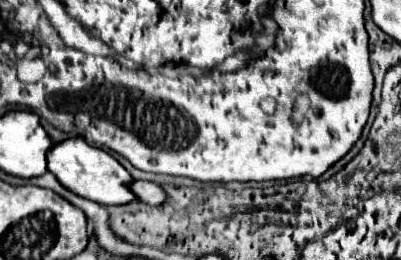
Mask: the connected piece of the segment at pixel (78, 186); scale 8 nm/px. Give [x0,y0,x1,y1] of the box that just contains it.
[47,136,135,204]

